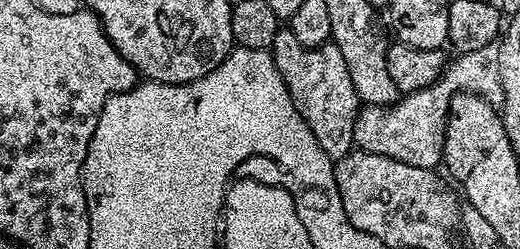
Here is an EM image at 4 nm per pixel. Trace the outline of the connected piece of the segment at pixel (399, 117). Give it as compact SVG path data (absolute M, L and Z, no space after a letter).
M498 41L476 51L456 55L455 58L448 63L439 80L400 97L394 106L364 105L354 121L355 146L373 155L388 156L413 167L436 169L442 163L444 128L456 94L482 94L485 102L495 109L500 109L504 102Z

